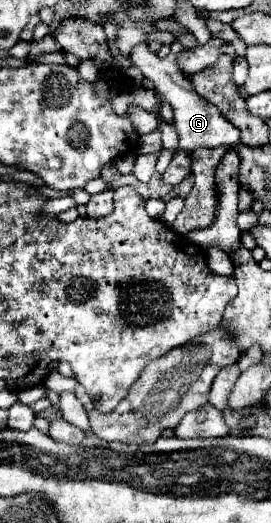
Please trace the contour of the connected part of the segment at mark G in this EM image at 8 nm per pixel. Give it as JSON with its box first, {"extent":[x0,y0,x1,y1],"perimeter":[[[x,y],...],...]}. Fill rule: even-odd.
{"extent":[130,42,240,154],"perimeter":[[[144,42],[132,48],[130,60],[136,68],[140,68],[144,78],[150,80],[154,84],[154,88],[174,108],[174,126],[180,136],[180,150],[192,154],[198,148],[218,148],[218,146],[228,146],[228,144],[240,142],[238,128],[234,124],[230,124],[224,116],[220,116],[220,112],[210,102],[202,100],[202,96],[198,96],[194,92],[190,80],[186,80],[182,76],[182,72],[178,72],[178,64],[174,64],[174,60],[162,62],[154,52],[150,52],[148,44],[144,44]]]}

